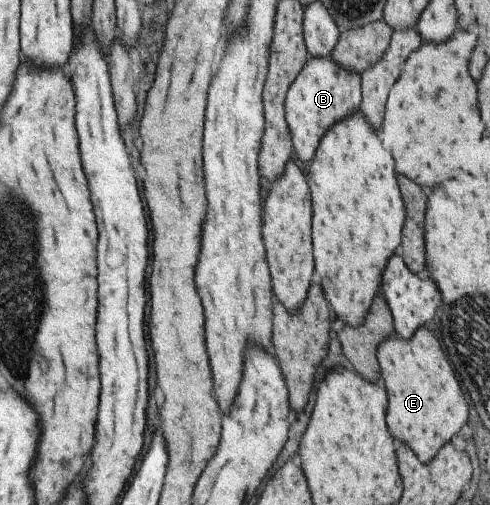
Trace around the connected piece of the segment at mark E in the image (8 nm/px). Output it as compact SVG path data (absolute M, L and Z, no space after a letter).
M425 327L415 330L410 340L397 335L383 340L377 348L376 360L381 381L387 389L387 427L393 439L407 445L421 463L429 463L437 449L447 443L467 421L467 403L461 385L449 367L439 343Z

